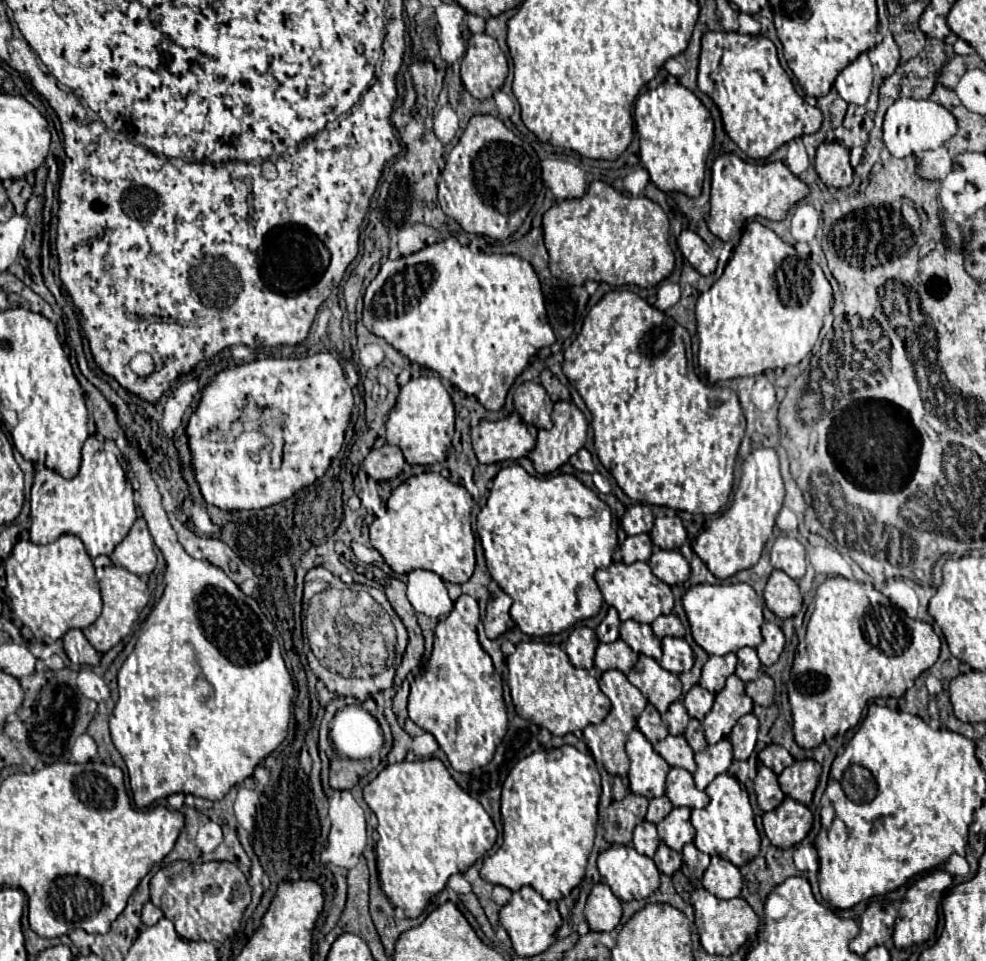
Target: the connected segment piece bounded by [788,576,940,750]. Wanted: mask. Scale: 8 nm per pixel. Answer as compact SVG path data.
M842 576L828 578L818 586L814 604L816 606L806 630L806 656L796 656L788 680L794 740L804 750L814 750L824 739L854 728L872 698L900 698L914 686L914 680L938 660L940 654L940 638L932 626L908 618L872 584L858 584Z

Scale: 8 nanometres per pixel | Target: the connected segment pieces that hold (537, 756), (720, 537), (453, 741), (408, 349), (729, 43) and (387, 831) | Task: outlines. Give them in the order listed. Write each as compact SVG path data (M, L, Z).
M562 746L552 750L534 752L522 758L508 774L502 785L500 812L503 822L503 842L494 856L484 860L480 876L492 884L510 888L512 892L522 886L532 886L542 894L544 900L562 900L566 898L584 878L586 862L592 852L596 822L598 822L598 804L601 777L598 776L596 762L590 754L582 754L574 746Z
M758 448L742 464L742 478L738 490L734 492L732 506L718 518L714 518L706 526L706 530L700 532L700 536L692 544L694 552L718 580L726 580L736 572L754 566L766 540L772 536L774 520L782 508L782 502L784 484L780 476L778 456L772 448Z
M460 596L452 612L438 622L432 656L408 696L412 722L430 732L446 752L450 766L464 774L486 766L508 730L502 679L492 666L492 658L478 642L478 620L478 602L472 596Z
M446 238L398 260L386 260L366 288L364 326L392 344L410 362L436 370L464 394L476 396L486 410L500 410L510 386L528 366L530 356L554 342L532 264L512 254L474 254L456 238Z
M706 32L702 36L702 54L698 66L698 88L706 92L722 112L722 122L728 136L738 148L754 160L768 158L774 150L794 140L796 136L814 134L822 124L822 112L816 106L808 106L794 90L792 80L782 70L776 46L764 36L744 36L738 32Z
M426 758L418 762L402 762L386 766L366 788L364 800L378 818L378 844L376 860L380 866L380 882L384 894L394 906L402 908L408 918L418 918L428 900L442 892L448 878L456 872L466 872L478 858L482 858L496 842L496 828L488 812L478 800L466 794L450 776L446 766L438 758Z

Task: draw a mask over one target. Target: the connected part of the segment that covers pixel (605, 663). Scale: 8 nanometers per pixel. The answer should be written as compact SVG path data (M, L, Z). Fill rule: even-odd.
M616 640L612 644L600 644L598 646L594 664L602 672L616 668L616 670L628 674L630 668L636 664L636 660L638 660L638 654L634 654L632 648L624 640Z

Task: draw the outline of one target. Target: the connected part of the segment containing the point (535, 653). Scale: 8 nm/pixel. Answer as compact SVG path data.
M520 642L514 654L506 658L508 664L508 686L512 692L512 702L516 714L532 724L548 728L554 736L564 736L568 732L584 730L588 724L600 724L612 704L602 694L598 680L582 668L574 668L566 652L548 642Z

